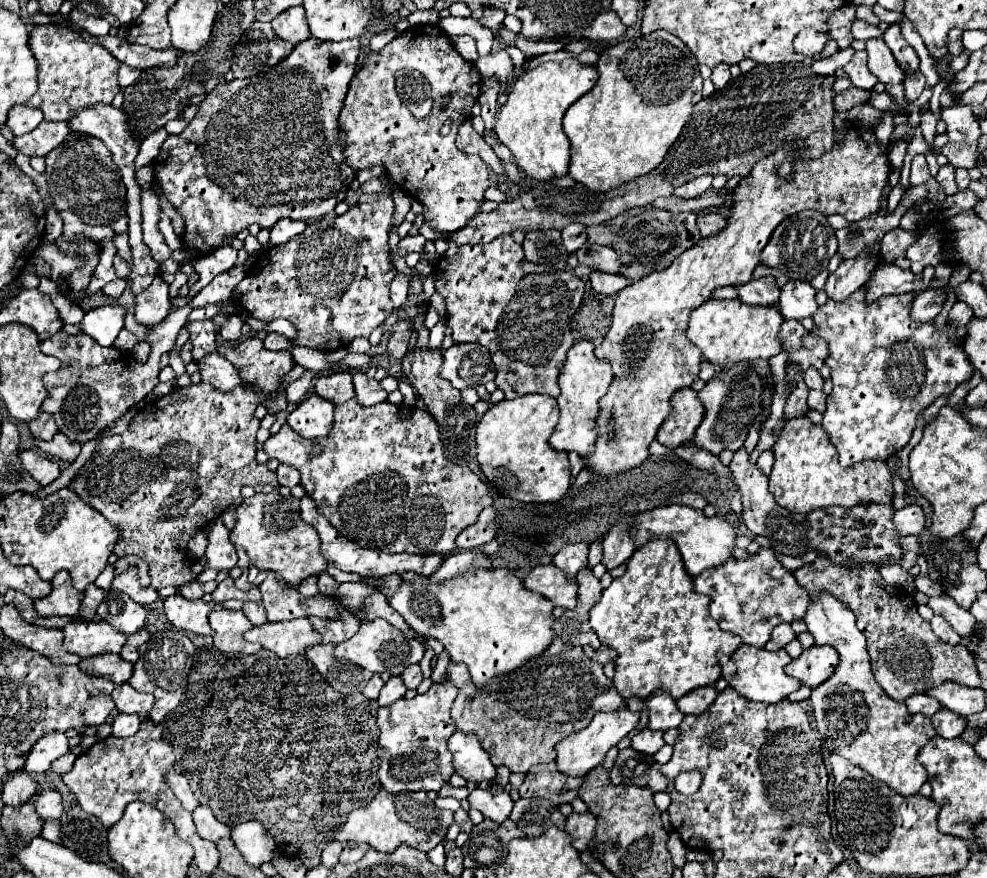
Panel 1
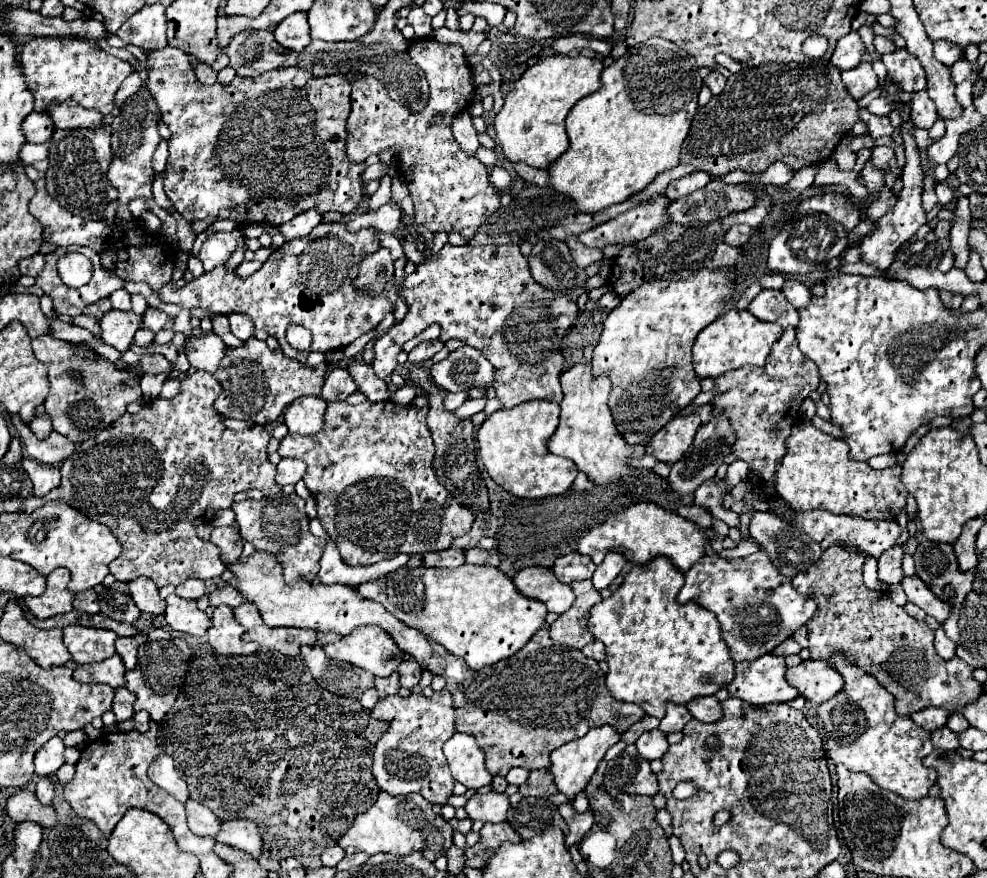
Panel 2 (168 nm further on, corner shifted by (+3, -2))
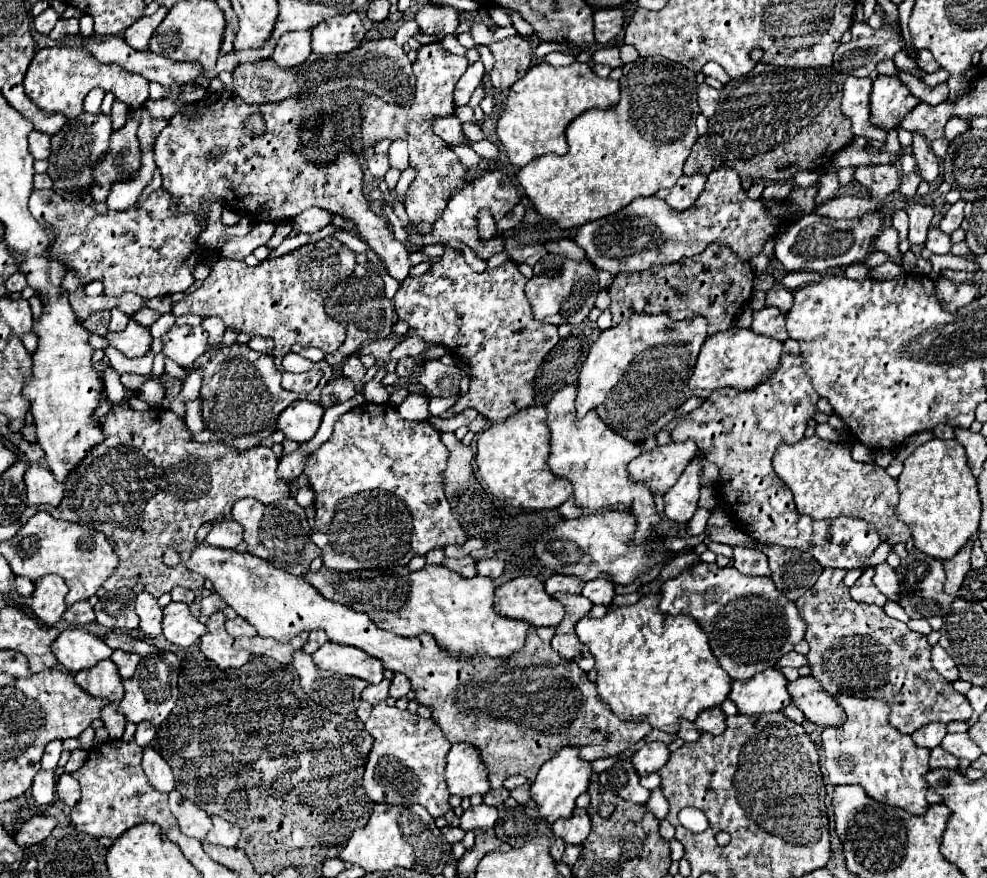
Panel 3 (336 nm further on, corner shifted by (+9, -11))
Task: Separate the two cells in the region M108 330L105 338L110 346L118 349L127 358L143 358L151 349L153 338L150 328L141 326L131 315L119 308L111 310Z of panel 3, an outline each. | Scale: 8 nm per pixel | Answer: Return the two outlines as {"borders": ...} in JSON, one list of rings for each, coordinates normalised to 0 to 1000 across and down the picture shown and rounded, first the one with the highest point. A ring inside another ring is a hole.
{"borders":[[[[114,351],[112,353],[112,364],[109,370],[110,378],[124,378],[124,376],[128,375],[128,370],[132,363],[134,363],[133,359],[127,358],[121,351]]],[[[132,363],[128,375],[124,378],[110,378],[106,385],[109,386],[111,394],[120,397],[129,408],[145,408],[150,403],[155,390],[152,374],[143,371],[138,364]]]]}

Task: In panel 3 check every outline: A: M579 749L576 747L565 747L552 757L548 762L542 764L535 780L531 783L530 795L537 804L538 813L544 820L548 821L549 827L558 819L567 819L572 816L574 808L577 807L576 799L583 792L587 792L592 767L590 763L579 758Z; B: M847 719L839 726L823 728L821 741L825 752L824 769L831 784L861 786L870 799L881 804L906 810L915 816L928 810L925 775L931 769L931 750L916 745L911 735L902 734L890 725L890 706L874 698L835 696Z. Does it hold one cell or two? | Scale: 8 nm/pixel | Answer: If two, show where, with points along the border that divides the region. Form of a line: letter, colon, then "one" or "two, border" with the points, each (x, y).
A: one
B: one

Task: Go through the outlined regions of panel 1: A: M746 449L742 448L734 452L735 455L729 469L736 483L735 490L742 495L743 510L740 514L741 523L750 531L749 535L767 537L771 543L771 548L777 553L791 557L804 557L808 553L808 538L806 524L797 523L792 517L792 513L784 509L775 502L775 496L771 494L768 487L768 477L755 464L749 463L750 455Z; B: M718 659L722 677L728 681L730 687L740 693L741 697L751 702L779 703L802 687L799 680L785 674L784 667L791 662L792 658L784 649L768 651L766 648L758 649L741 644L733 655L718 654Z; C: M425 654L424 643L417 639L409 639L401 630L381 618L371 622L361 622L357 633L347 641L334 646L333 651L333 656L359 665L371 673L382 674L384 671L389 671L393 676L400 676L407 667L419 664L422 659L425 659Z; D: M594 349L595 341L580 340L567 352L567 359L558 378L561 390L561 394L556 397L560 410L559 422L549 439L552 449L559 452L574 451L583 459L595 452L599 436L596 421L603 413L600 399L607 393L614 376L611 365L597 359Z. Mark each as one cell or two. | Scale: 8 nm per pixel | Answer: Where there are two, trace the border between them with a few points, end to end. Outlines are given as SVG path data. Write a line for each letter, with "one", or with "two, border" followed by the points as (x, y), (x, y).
A: one
B: one
C: one
D: one

